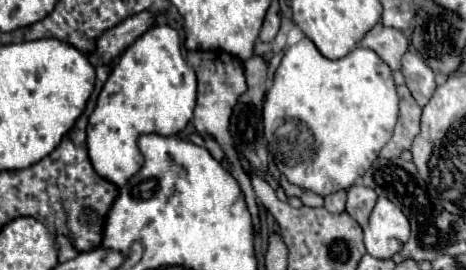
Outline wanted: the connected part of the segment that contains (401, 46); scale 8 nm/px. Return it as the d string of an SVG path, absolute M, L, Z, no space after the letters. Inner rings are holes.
M381 22L373 30L369 30L359 44L363 48L369 48L369 50L377 52L387 62L387 66L391 70L401 68L401 56L409 48L409 40L405 38L405 34L401 30L387 28Z

